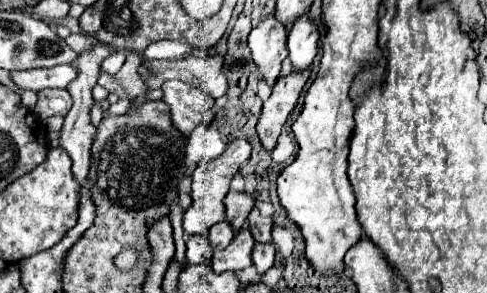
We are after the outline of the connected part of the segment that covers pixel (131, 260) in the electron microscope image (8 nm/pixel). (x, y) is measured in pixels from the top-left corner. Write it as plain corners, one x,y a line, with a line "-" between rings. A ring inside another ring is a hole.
126,247
114,257
114,267
120,273
128,273
138,265
138,259
140,259
140,251
136,247

